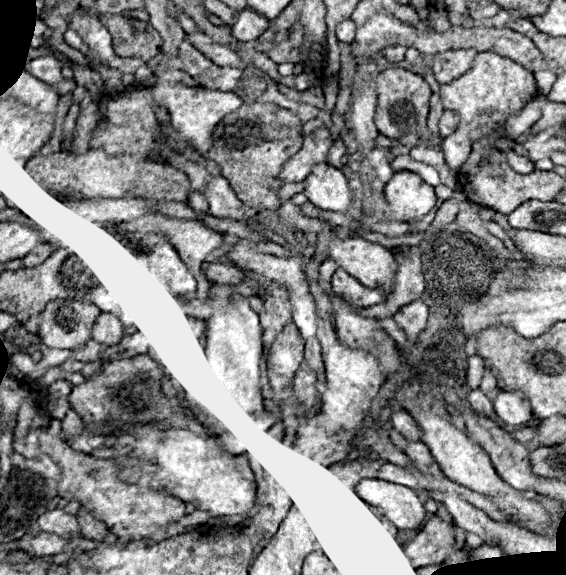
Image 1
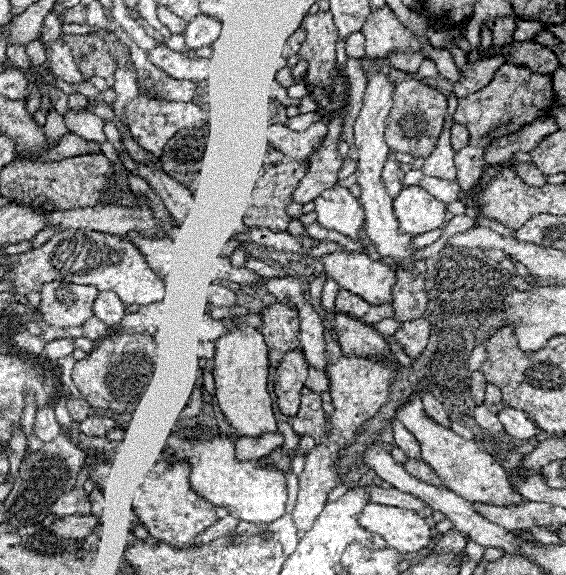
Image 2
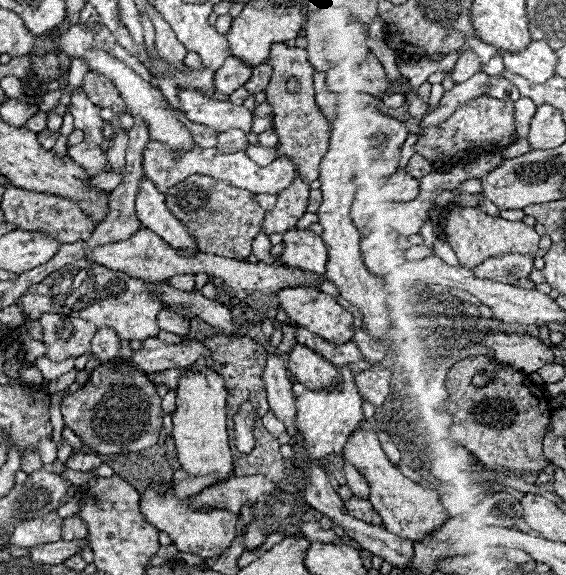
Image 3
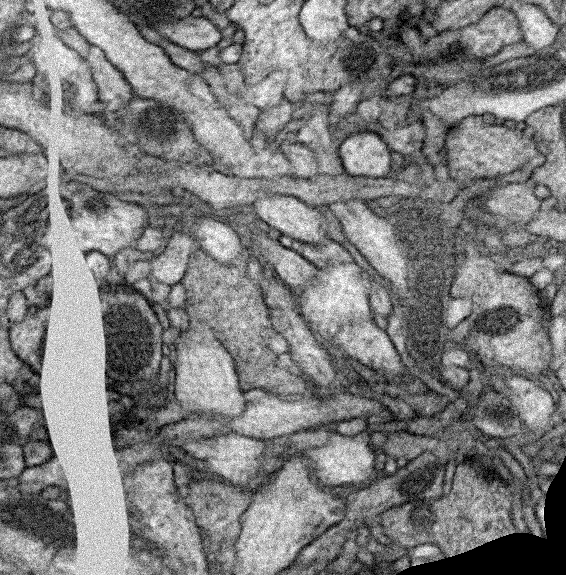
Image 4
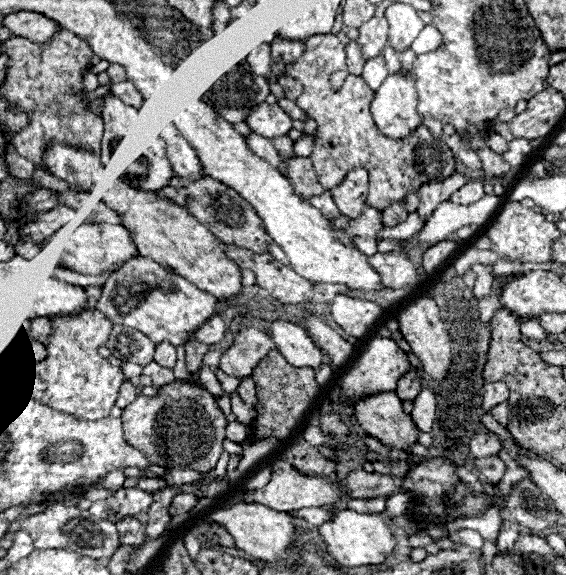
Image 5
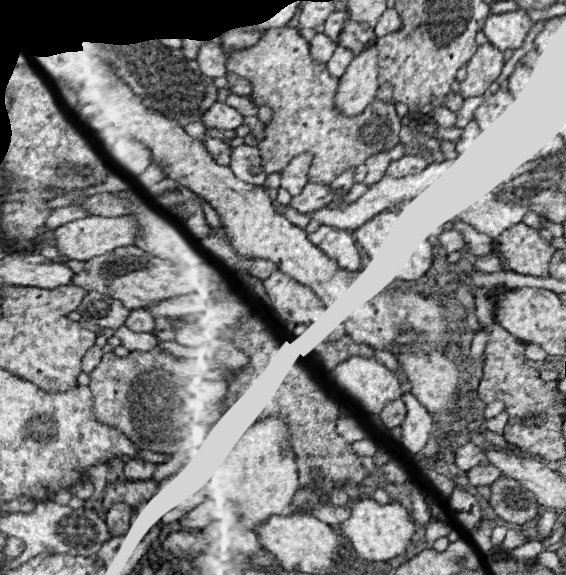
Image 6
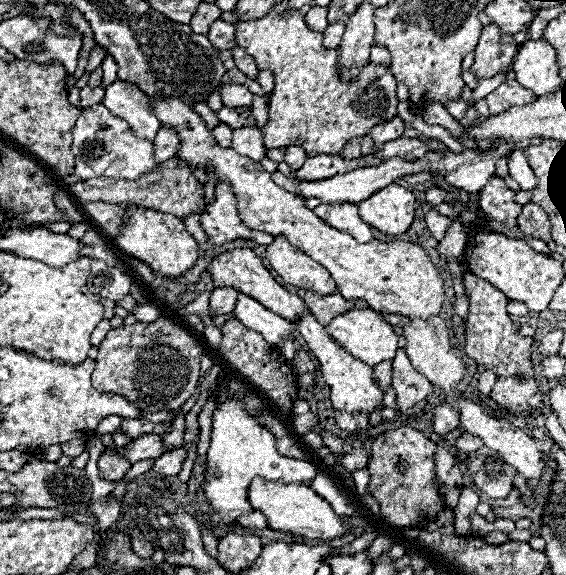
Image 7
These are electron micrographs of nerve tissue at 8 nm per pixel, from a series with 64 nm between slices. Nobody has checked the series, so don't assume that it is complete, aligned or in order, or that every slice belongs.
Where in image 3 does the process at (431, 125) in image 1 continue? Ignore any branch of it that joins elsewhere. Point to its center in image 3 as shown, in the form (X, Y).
(402, 189)

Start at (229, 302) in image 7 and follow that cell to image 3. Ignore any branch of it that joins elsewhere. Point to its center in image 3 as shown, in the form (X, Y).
(156, 356)

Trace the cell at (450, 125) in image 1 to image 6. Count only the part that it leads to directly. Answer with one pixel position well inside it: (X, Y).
(407, 165)

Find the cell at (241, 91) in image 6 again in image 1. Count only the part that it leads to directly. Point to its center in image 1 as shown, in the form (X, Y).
(291, 17)

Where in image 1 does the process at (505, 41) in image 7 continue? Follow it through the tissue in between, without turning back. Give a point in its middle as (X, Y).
(447, 66)

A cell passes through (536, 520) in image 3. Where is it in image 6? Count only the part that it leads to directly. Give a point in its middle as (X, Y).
(554, 492)

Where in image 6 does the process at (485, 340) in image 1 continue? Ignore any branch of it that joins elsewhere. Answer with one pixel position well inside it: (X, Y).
(538, 411)

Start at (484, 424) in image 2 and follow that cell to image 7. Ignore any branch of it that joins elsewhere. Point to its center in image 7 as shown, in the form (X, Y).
(466, 444)

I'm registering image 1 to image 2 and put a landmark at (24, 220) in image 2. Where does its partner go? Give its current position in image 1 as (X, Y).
(30, 232)

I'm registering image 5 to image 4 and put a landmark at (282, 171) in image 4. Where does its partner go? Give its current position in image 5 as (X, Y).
(364, 279)

